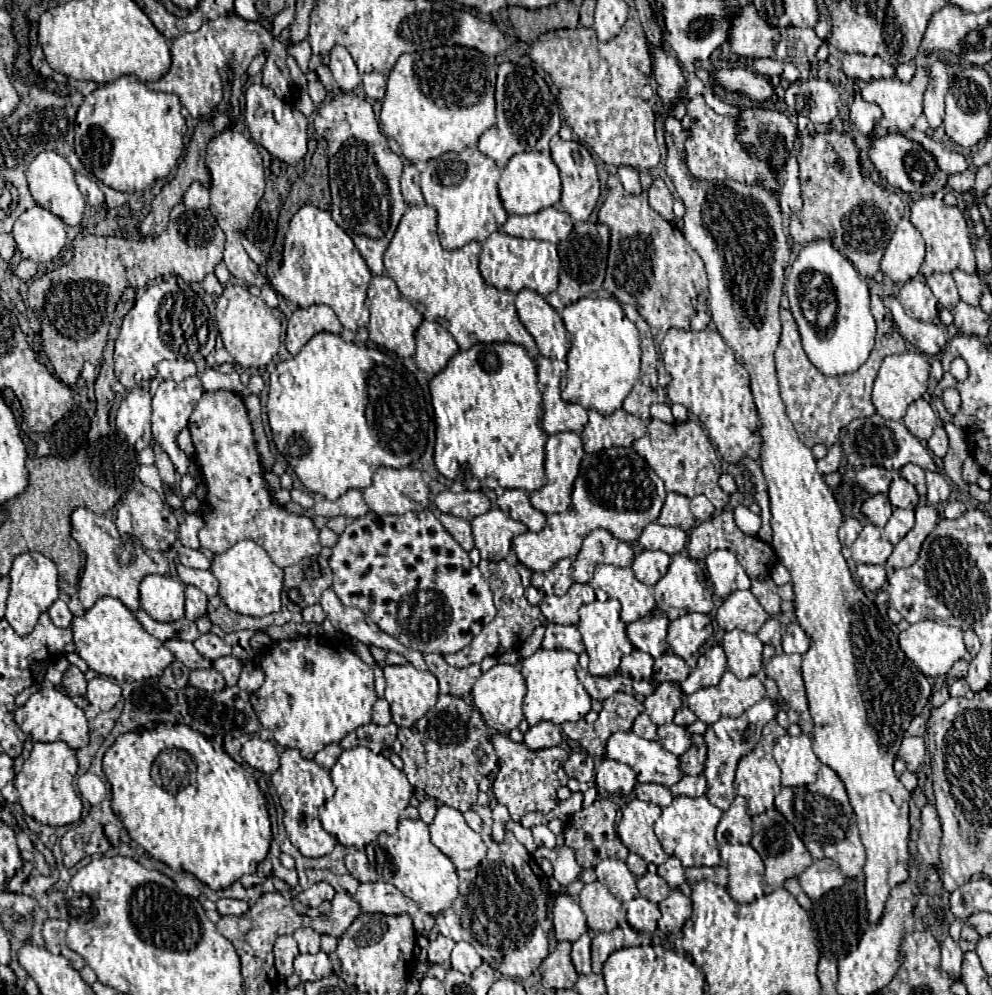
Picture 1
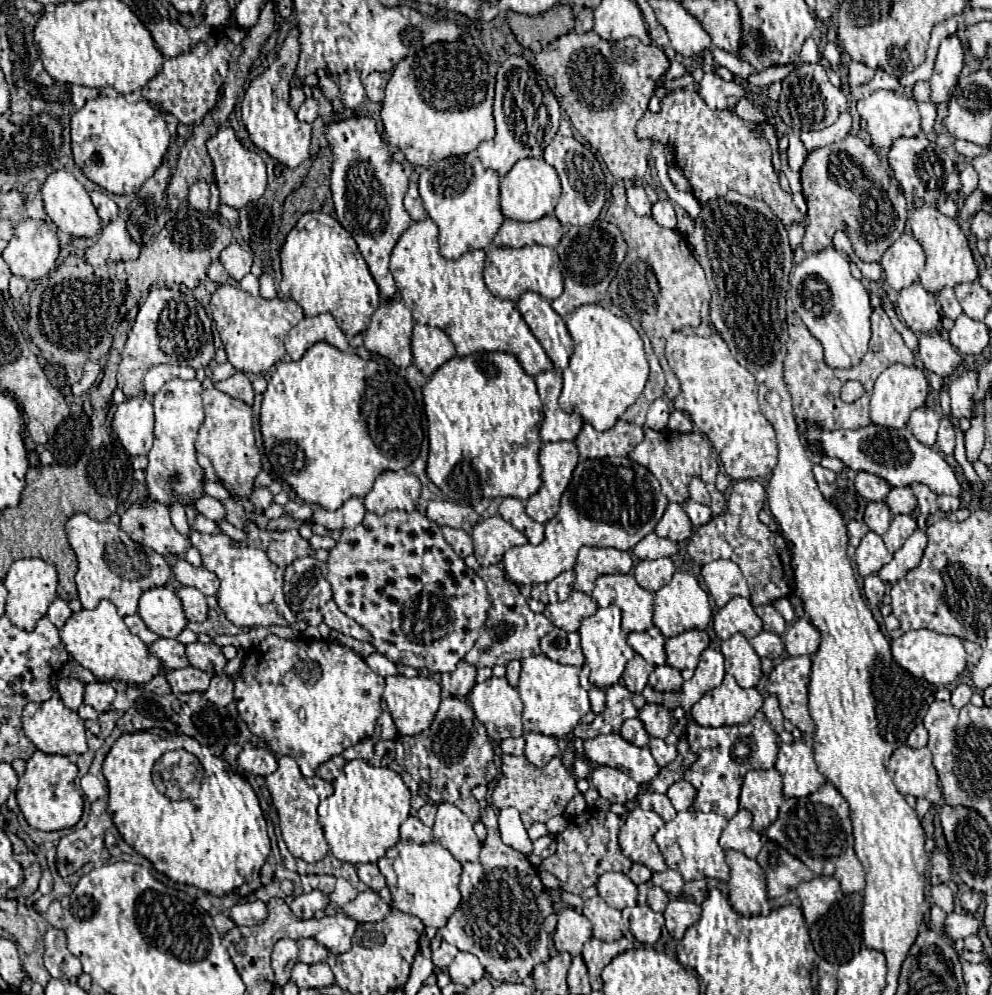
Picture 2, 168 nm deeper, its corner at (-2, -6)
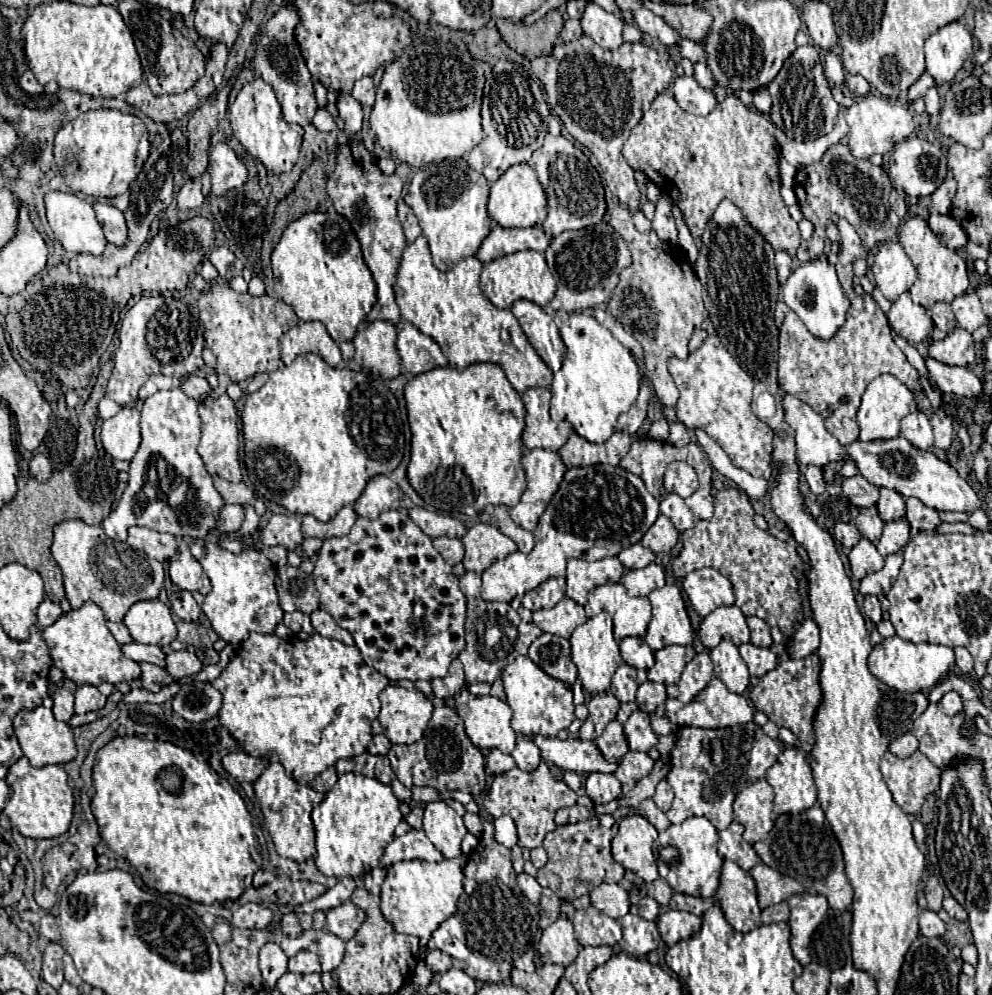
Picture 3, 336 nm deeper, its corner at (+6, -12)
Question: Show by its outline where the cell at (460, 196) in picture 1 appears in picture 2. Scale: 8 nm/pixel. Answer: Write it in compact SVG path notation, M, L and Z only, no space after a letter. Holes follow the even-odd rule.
M476 153L448 157L432 163L420 173L420 197L428 217L440 229L440 253L446 259L458 259L472 249L488 249L504 223L498 195L498 173L486 169Z

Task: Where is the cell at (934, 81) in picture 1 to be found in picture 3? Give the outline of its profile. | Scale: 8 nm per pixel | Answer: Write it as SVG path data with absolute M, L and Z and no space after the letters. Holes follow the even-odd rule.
M962 21L948 23L926 41L926 71L938 85L950 83L972 53L972 35Z

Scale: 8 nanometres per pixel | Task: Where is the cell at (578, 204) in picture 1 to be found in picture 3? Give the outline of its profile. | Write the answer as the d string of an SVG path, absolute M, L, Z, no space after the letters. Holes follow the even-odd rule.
M546 135L544 145L532 155L528 165L536 171L538 181L542 183L546 197L548 197L548 217L542 223L546 235L556 237L568 229L584 229L588 225L596 225L606 215L606 201L604 201L604 187L600 181L598 171L588 161L588 157L574 147L572 141L558 135Z

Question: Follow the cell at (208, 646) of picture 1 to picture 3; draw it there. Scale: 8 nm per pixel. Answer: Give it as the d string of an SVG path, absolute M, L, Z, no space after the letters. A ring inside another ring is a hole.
M182 649L182 651L168 651L164 669L174 679L182 679L182 677L198 673L202 669L202 661L194 653L188 653L186 649Z

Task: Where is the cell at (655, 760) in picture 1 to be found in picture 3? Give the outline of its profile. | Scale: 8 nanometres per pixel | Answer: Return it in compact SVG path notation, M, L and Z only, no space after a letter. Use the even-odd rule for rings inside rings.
M528 735L540 749L544 761L552 761L556 767L574 773L614 773L616 765L604 761L602 753L592 741L582 739L558 739L546 735Z

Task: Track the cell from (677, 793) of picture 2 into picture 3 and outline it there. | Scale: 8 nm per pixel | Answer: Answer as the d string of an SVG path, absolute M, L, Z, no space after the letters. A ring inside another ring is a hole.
M660 781L658 785L656 785L656 793L654 793L654 803L656 803L656 807L660 809L660 811L668 811L670 807L672 807L672 799L674 799L674 793L672 793L672 787L666 783L666 781Z

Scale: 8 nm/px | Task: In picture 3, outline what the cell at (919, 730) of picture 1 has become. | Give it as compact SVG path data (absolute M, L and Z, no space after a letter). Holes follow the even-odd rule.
M904 733L904 735L896 737L896 739L890 743L890 751L892 751L896 757L900 757L900 759L910 757L916 749L918 749L918 741L916 741L916 737L914 737L912 733Z

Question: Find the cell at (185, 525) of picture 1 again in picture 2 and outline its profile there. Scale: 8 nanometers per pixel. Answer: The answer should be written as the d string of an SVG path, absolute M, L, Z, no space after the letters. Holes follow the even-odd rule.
M190 531L190 543L202 555L202 563L220 579L218 605L234 625L242 627L268 627L268 625L294 625L296 617L286 605L282 593L284 571L276 567L264 551L256 547L234 547L232 539L224 533L198 533Z

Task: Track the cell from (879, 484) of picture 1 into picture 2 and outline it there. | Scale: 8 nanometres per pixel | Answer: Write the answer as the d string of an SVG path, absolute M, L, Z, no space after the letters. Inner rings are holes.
M860 471L856 477L856 491L868 501L884 501L890 491L890 483L878 475Z

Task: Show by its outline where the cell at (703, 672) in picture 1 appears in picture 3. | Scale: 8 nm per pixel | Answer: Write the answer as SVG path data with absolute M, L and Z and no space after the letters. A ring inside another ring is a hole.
M706 651L696 653L694 659L690 663L686 663L684 671L682 671L682 679L678 683L680 689L680 701L682 703L690 703L696 693L700 693L708 681L712 679L712 659Z

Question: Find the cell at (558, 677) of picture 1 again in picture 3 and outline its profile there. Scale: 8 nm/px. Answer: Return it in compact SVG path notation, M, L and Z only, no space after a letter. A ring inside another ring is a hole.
M516 657L502 669L502 683L506 693L506 703L512 709L512 729L522 735L558 735L558 731L568 729L574 721L572 691L554 677L548 677L530 657Z

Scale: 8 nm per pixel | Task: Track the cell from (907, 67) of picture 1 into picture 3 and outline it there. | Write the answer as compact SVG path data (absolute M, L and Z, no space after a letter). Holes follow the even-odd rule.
M932 87L932 89L928 89L928 93L924 95L924 101L926 101L926 111L930 113L930 115L938 115L940 113L940 95L938 95L938 89L936 87Z

